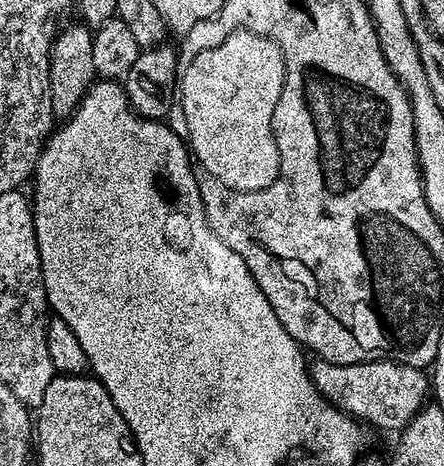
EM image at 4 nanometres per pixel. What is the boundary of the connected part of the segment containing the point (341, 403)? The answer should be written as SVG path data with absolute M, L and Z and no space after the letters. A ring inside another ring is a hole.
M383 360L360 364L332 364L315 361L310 366L310 379L328 401L363 424L371 422L382 430L402 430L428 402L428 378L417 366Z

